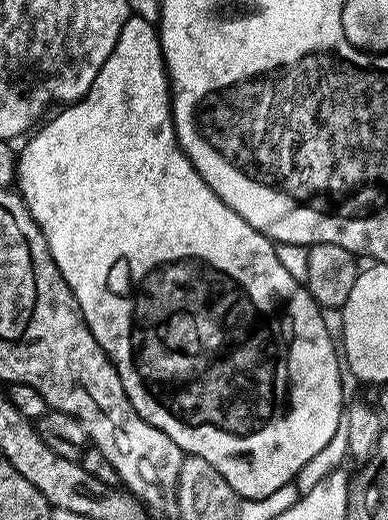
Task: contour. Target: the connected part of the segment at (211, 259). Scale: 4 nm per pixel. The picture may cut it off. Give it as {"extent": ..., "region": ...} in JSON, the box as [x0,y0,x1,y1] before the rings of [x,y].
{"extent":[17,16,344,501],"region":[[[128,16],[91,90],[83,96],[82,101],[60,109],[63,110],[48,125],[40,124],[26,138],[27,146],[23,150],[20,148],[17,153],[17,186],[23,192],[32,215],[51,217],[51,257],[55,260],[54,268],[63,274],[65,283],[75,292],[84,310],[90,311],[95,301],[99,301],[100,307],[107,309],[109,316],[127,320],[131,328],[131,341],[135,344],[135,365],[139,368],[139,377],[147,384],[148,391],[163,404],[149,413],[149,419],[155,426],[165,430],[177,444],[189,449],[191,445],[190,452],[194,456],[213,463],[213,467],[217,467],[219,474],[234,487],[240,498],[249,501],[261,499],[292,484],[298,478],[301,467],[305,467],[305,463],[309,463],[317,451],[325,448],[325,443],[337,435],[337,427],[344,424],[341,353],[336,338],[334,341],[327,330],[327,321],[322,317],[324,314],[320,306],[316,305],[311,290],[304,282],[285,271],[271,238],[257,232],[241,214],[234,213],[195,170],[195,165],[184,153],[179,144],[177,121],[173,116],[173,86],[156,22],[144,17]]]}

